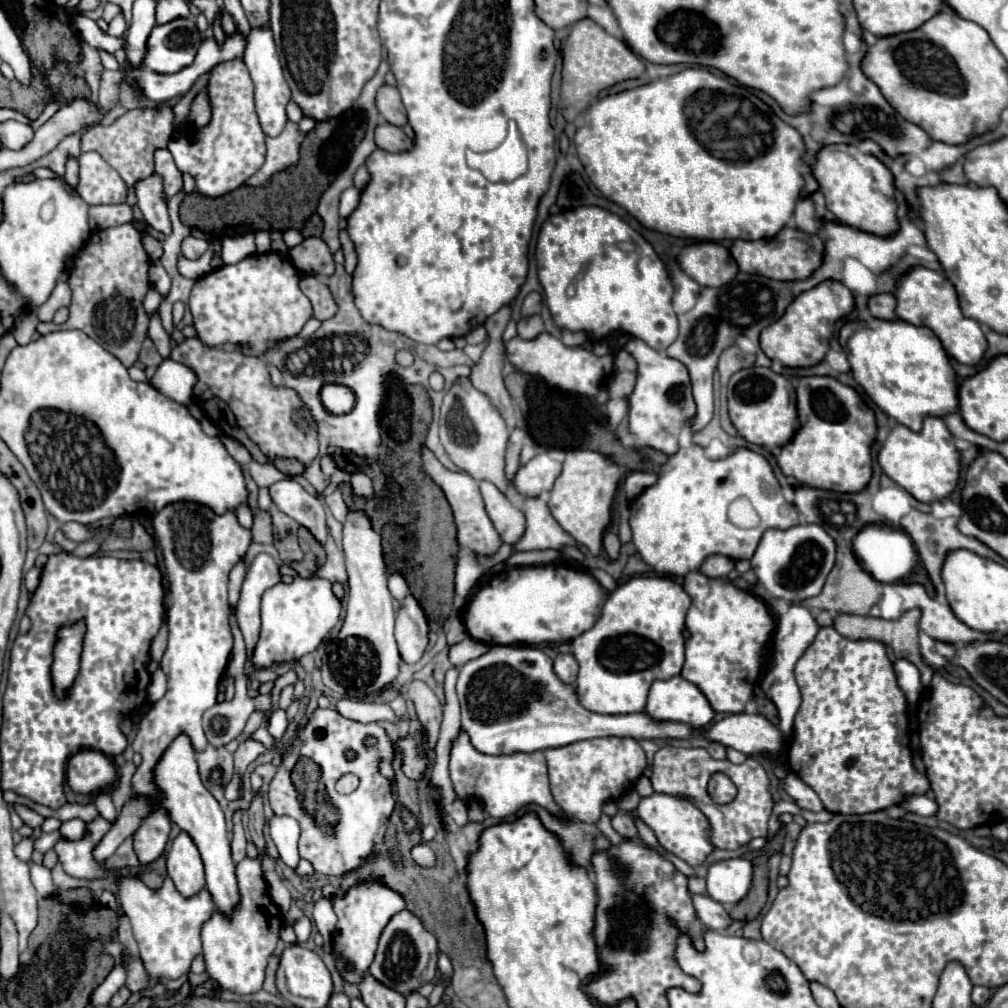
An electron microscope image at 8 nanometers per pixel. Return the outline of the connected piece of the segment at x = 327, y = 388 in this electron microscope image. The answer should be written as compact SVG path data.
M325 384L321 390L323 406L333 414L347 414L355 406L355 394L343 384Z

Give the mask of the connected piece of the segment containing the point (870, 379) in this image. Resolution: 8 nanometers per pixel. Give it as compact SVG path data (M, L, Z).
M879 318L871 322L847 322L841 328L839 342L849 358L855 380L865 388L871 400L899 424L921 432L927 416L943 418L957 412L961 382L941 340L929 328Z

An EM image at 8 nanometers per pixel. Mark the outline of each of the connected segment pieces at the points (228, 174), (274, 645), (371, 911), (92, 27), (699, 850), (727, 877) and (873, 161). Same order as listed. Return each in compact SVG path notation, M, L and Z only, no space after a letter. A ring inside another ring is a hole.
M227 60L217 64L209 80L211 122L203 130L193 130L183 138L169 142L169 152L181 172L189 172L203 196L223 196L239 188L253 176L265 160L265 134L259 126L253 106L253 84L243 60ZM191 136L191 144L189 144Z
M295 576L293 582L289 582L289 584L279 582L273 588L269 588L261 598L261 632L259 632L259 640L255 644L255 652L251 652L251 660L255 660L255 672L261 668L269 668L273 664L299 660L301 656L313 652L321 644L321 640L327 636L327 632L337 624L339 614L341 614L341 602L331 592L329 580L323 580L323 578L305 580L301 576Z
M375 878L369 882L357 882L355 886L351 886L345 892L345 896L333 900L333 910L339 918L337 932L335 932L337 936L333 938L333 954L347 958L355 966L353 972L345 972L343 962L337 962L337 968L341 970L341 974L347 982L359 982L361 976L369 970L369 964L375 956L377 940L379 940L383 928L403 908L405 908L403 896L399 896L399 892L387 888L387 884L381 882L381 878Z
M75 16L75 18L73 18L73 28L79 32L79 36L83 38L83 42L91 44L93 48L103 48L103 50L107 50L109 54L117 52L119 48L127 50L125 38L113 38L113 36L109 36L109 34L103 34L103 32L99 30L99 26L97 26L93 20L89 20L87 16Z
M651 794L641 798L641 804L637 808L637 816L653 828L659 844L675 854L677 858L685 860L689 866L697 868L699 864L703 864L703 860L713 852L713 844L711 844L711 824L709 820L703 816L703 812L699 812L699 808L687 800L687 798L679 798L679 796L669 796L669 794Z
M733 858L715 862L707 874L707 892L721 904L737 904L745 898L753 880L753 862Z
M831 144L817 154L813 174L821 186L819 190L825 194L827 208L839 222L875 236L891 236L899 228L893 174L875 156L867 156L851 144Z

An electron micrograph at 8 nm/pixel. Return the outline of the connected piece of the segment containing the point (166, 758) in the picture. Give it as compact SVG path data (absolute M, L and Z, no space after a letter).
M177 736L173 744L165 750L159 764L155 766L155 782L163 794L163 806L167 808L171 820L189 834L189 838L195 842L203 864L205 864L205 888L211 892L215 910L223 916L231 916L233 908L239 904L239 884L235 880L235 862L231 858L231 846L229 836L225 828L225 816L219 808L219 802L211 796L211 792L201 784L199 772L197 772L197 760L195 750L187 736Z

